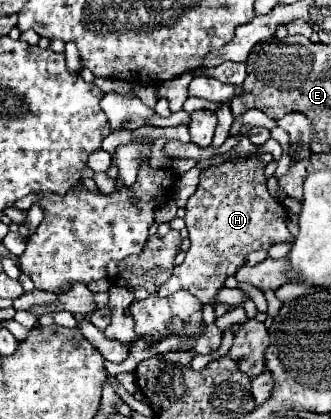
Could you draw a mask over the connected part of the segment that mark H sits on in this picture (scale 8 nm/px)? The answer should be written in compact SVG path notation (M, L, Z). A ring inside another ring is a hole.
M270 153L250 155L244 159L226 161L216 167L208 167L200 175L200 185L186 205L186 229L190 233L192 247L186 253L186 261L174 267L172 277L160 287L158 295L168 297L180 289L192 293L200 303L214 303L214 295L228 275L234 275L244 265L244 257L254 249L268 249L272 243L284 243L292 239L286 219L288 213L266 189L264 167L272 161Z

